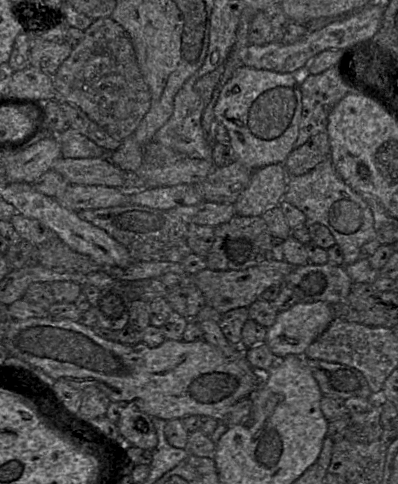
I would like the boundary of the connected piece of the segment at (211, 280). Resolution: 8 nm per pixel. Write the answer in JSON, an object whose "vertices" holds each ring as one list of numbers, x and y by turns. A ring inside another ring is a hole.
{"vertices":[[268,260,244,270,220,271,205,268,193,276,188,277,202,291,206,305,211,306,222,315,235,308,248,308,253,302,260,299,261,294,267,288,272,285,282,285,285,276,296,267,285,260]]}

